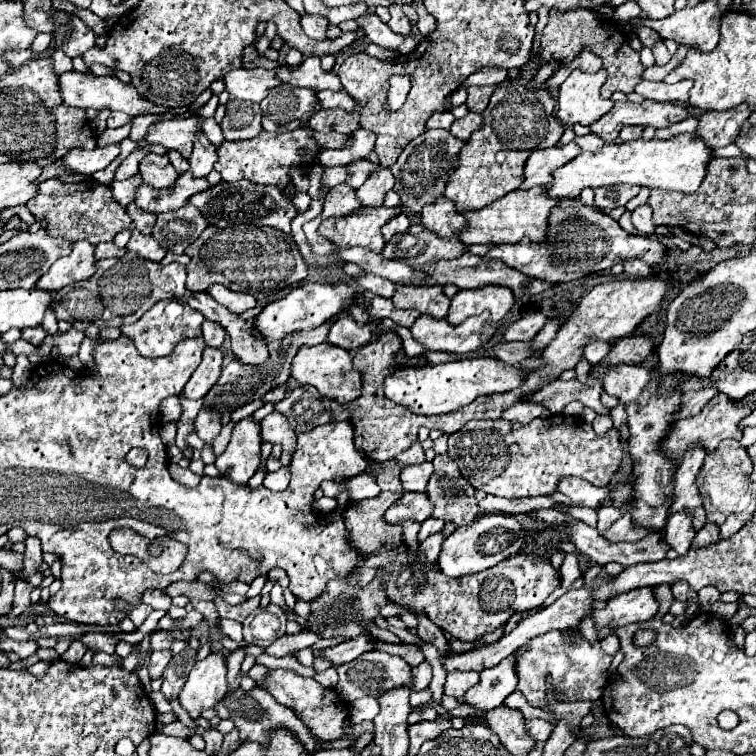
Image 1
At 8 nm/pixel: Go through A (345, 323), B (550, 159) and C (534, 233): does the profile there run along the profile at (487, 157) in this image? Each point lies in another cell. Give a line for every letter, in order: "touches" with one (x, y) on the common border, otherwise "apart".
A: apart
B: touches (528, 157)
C: touches (490, 202)

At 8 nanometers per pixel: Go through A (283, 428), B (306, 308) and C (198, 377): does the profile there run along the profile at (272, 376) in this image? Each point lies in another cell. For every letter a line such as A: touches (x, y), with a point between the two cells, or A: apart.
A: apart
B: touches (298, 331)
C: touches (214, 384)

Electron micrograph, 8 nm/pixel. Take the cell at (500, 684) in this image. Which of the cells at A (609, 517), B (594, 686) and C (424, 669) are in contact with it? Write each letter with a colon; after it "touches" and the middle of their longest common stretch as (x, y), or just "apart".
A: apart
B: touches (516, 670)
C: apart

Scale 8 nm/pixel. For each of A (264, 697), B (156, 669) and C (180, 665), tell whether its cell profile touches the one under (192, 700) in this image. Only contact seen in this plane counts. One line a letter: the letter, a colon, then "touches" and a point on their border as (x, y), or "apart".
A: touches (221, 699)
B: apart
C: touches (186, 679)

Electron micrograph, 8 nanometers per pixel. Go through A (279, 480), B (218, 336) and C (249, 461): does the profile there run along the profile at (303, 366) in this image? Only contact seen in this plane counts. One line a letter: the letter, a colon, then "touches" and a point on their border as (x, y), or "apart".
A: apart
B: apart
C: apart

